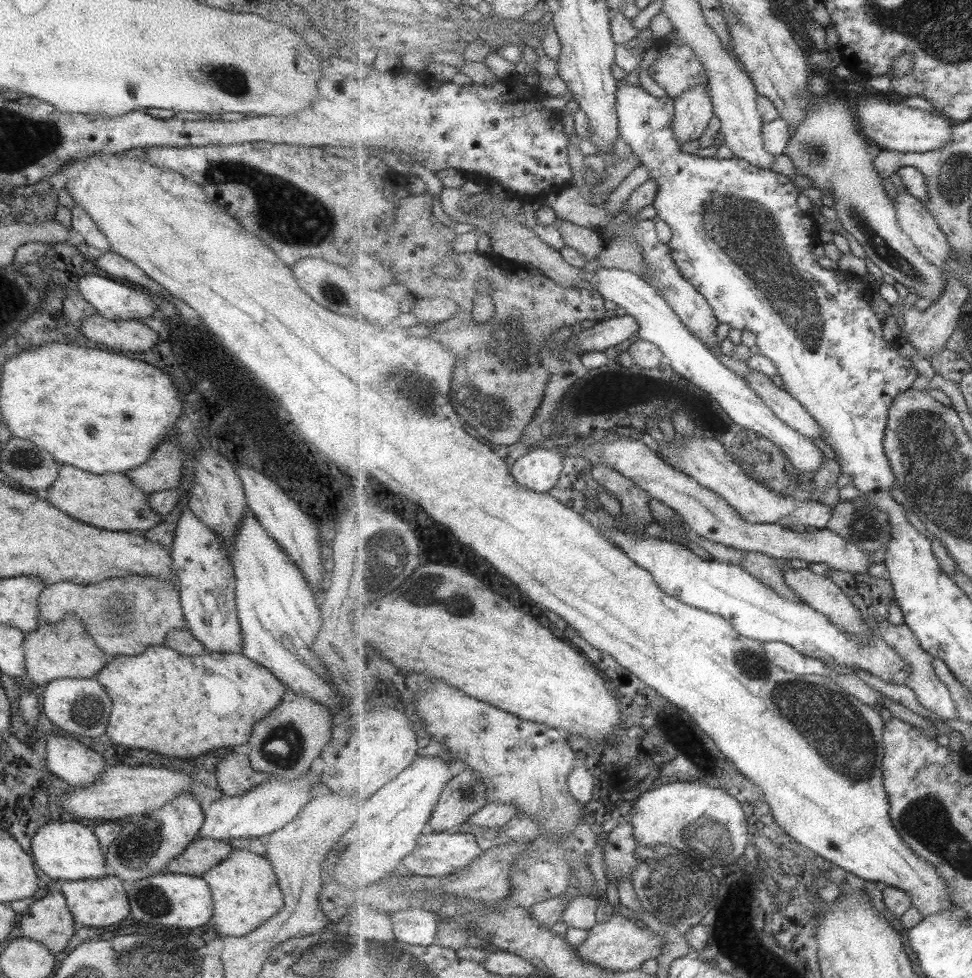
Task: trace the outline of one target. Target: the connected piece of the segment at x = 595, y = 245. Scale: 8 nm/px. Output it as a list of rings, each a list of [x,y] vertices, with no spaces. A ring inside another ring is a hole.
[[[564,219],[558,220],[557,224],[563,232],[564,240],[567,240],[567,246],[574,247],[582,252],[587,259],[588,266],[597,261],[597,256],[602,254],[605,247],[600,229],[583,227]]]

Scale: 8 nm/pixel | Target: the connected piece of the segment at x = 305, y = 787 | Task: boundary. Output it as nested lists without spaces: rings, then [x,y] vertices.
[[[307,774],[296,780],[272,776],[268,782],[251,788],[242,796],[224,796],[213,801],[210,808],[204,811],[204,822],[198,831],[202,838],[228,841],[230,838],[250,838],[264,836],[280,830],[292,822],[299,810],[310,800],[311,788],[320,781],[320,775]]]

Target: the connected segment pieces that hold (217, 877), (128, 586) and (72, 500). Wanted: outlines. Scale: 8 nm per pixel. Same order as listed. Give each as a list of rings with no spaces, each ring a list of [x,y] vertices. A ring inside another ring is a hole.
[[[233,849],[230,856],[224,858],[220,864],[208,869],[202,878],[208,881],[211,890],[214,902],[214,918],[212,920],[214,920],[214,930],[218,932],[219,936],[246,936],[266,920],[273,918],[285,906],[284,896],[271,862],[266,857],[254,854],[249,850]]]
[[[132,574],[126,578],[109,578],[97,583],[73,583],[60,581],[46,585],[38,599],[39,624],[55,623],[66,613],[78,615],[91,634],[92,640],[107,654],[132,655],[142,654],[150,645],[164,644],[171,630],[184,629],[187,621],[181,608],[181,600],[177,583],[168,579],[142,578],[140,574]]]
[[[62,466],[58,472],[60,472],[58,480],[48,490],[50,492],[48,500],[56,508],[60,508],[82,522],[112,531],[142,530],[145,532],[163,521],[162,515],[156,513],[150,506],[151,493],[145,493],[139,486],[128,480],[126,473],[98,475],[74,468],[74,466]]]

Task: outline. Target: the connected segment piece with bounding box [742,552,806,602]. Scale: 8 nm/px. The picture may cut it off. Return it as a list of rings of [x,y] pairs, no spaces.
[[[743,552],[742,566],[755,575],[762,582],[770,585],[778,594],[792,602],[805,602],[787,581],[785,570],[782,568],[782,561],[768,557],[762,552]]]

